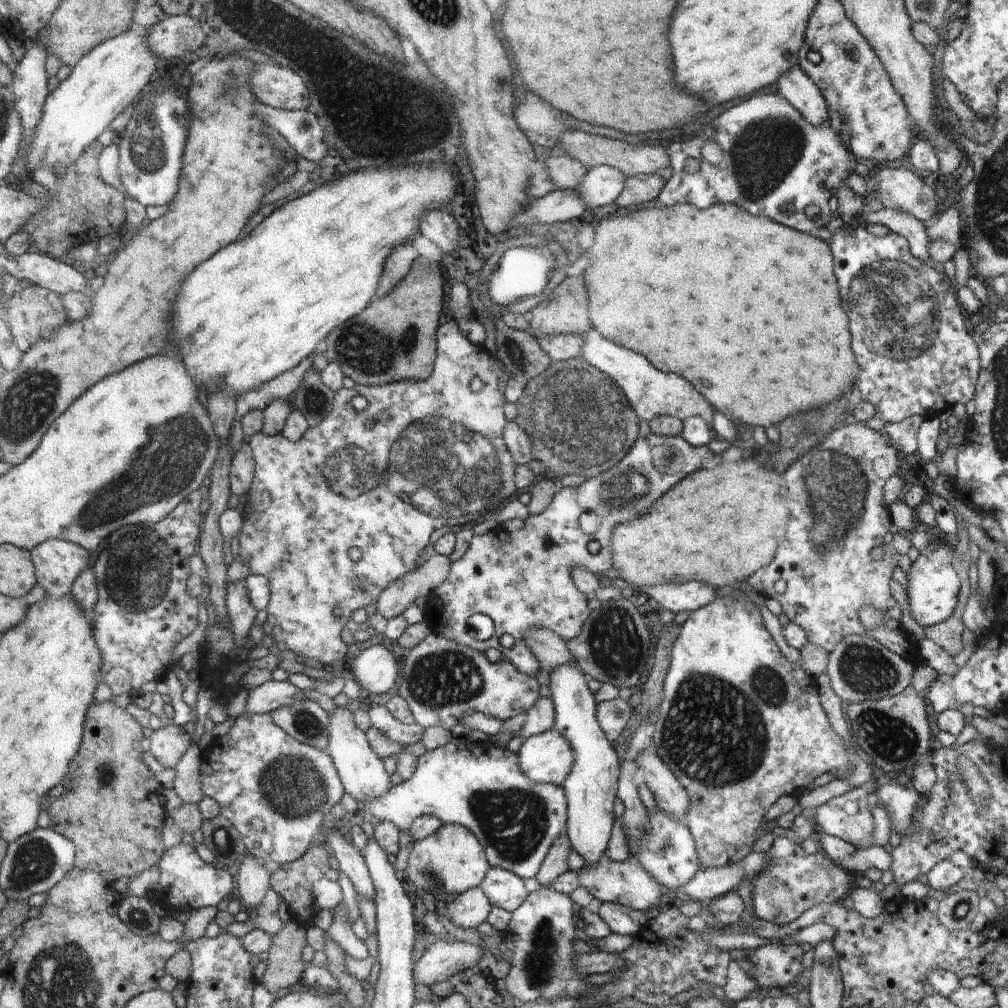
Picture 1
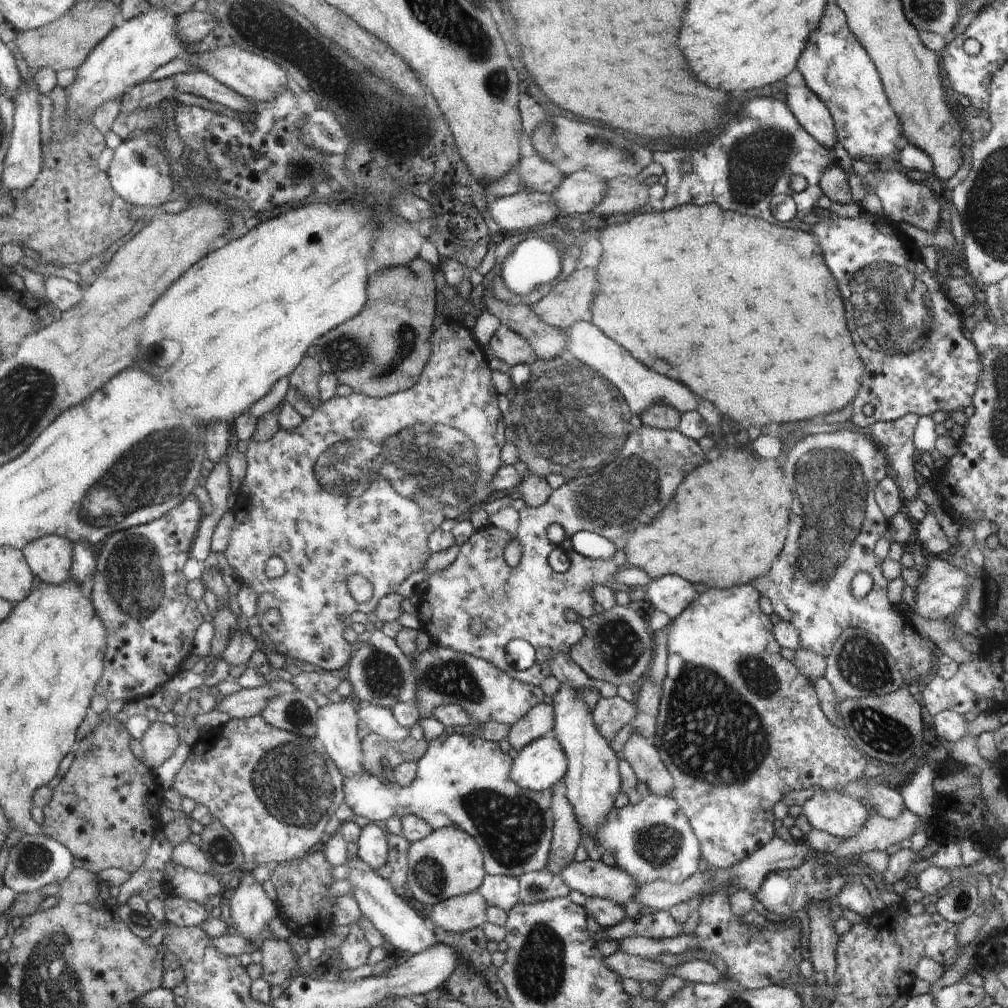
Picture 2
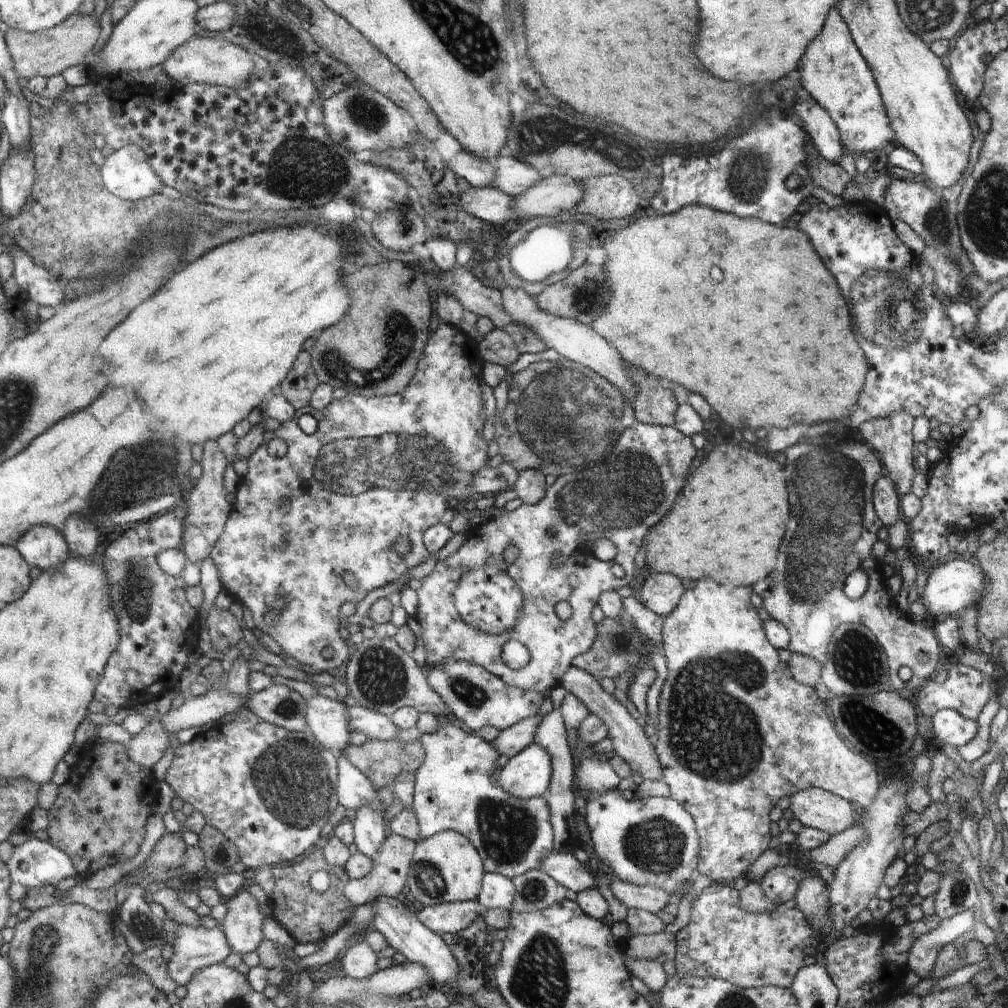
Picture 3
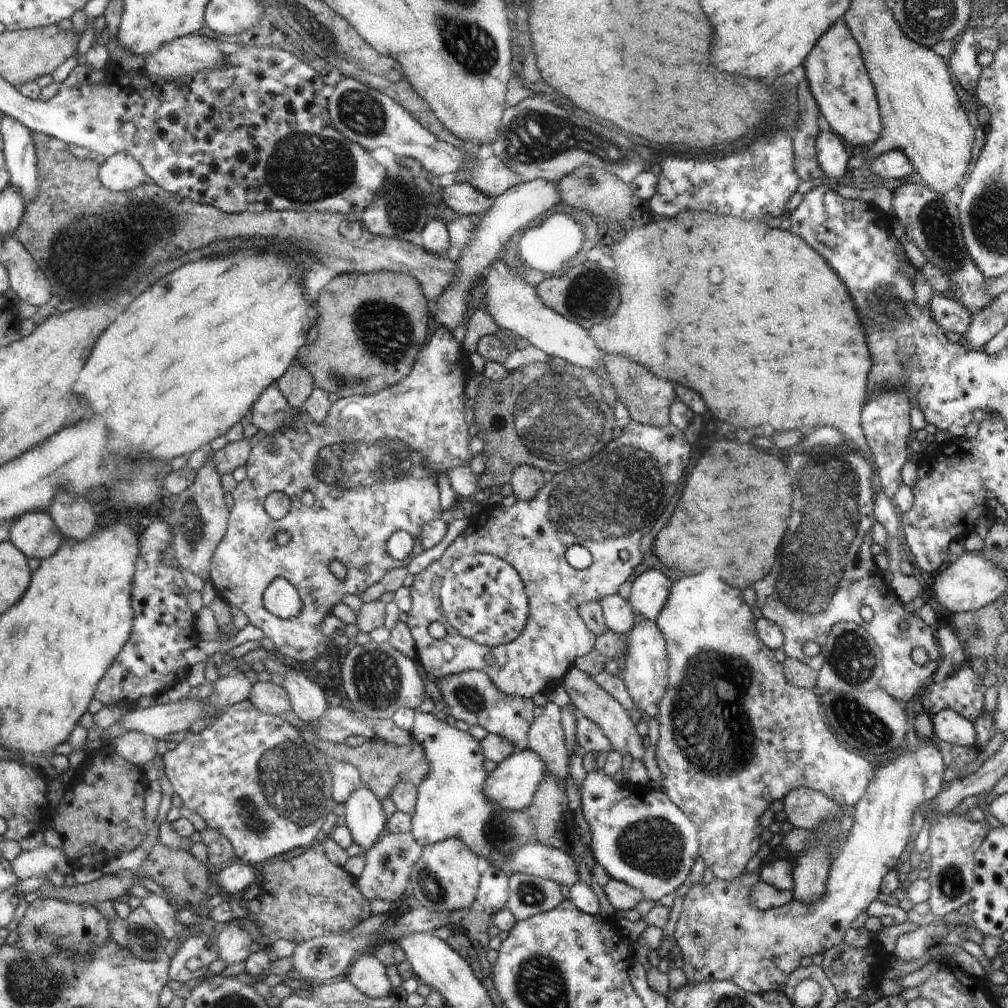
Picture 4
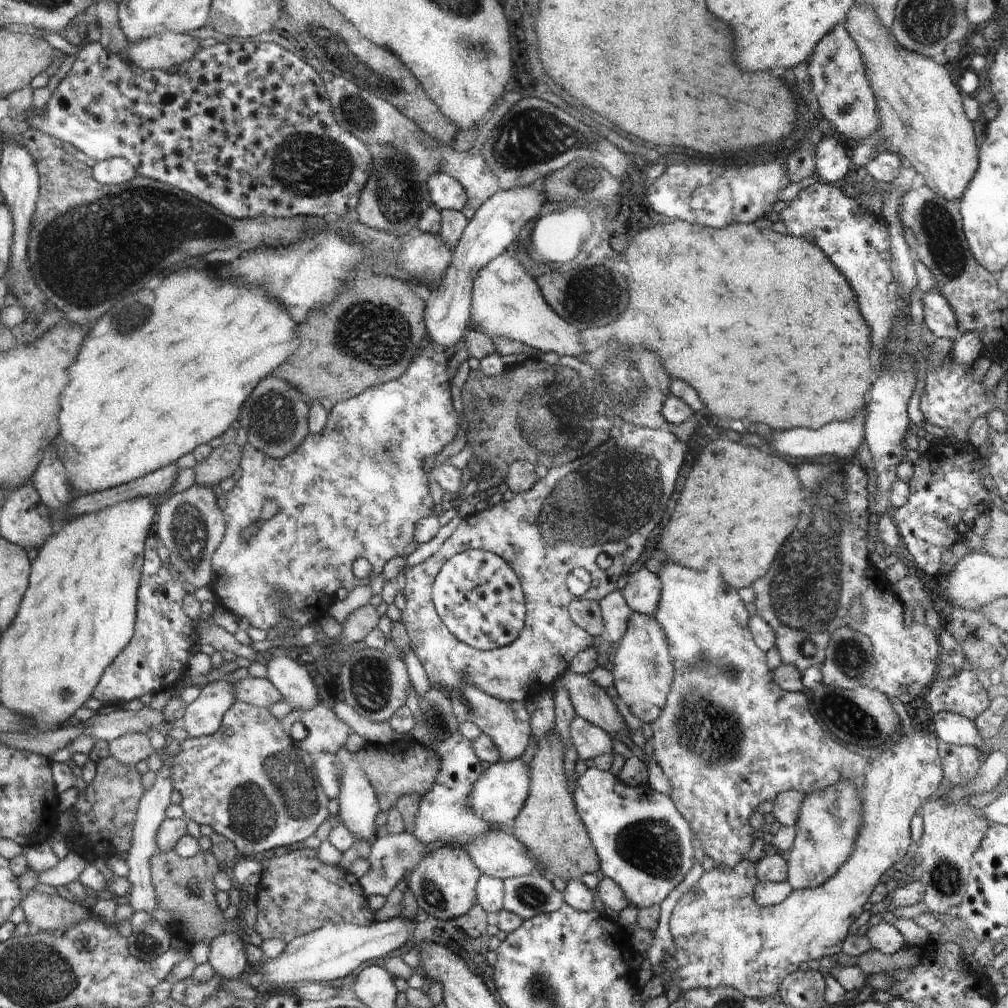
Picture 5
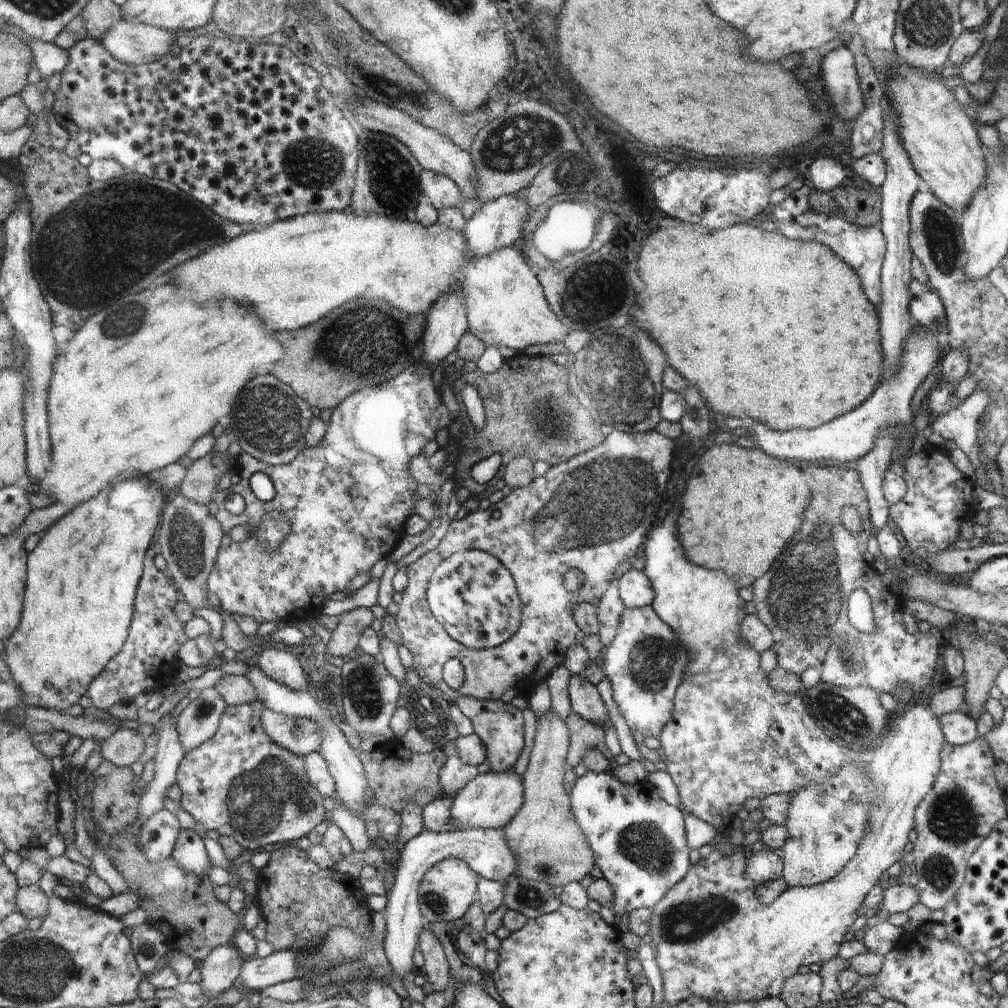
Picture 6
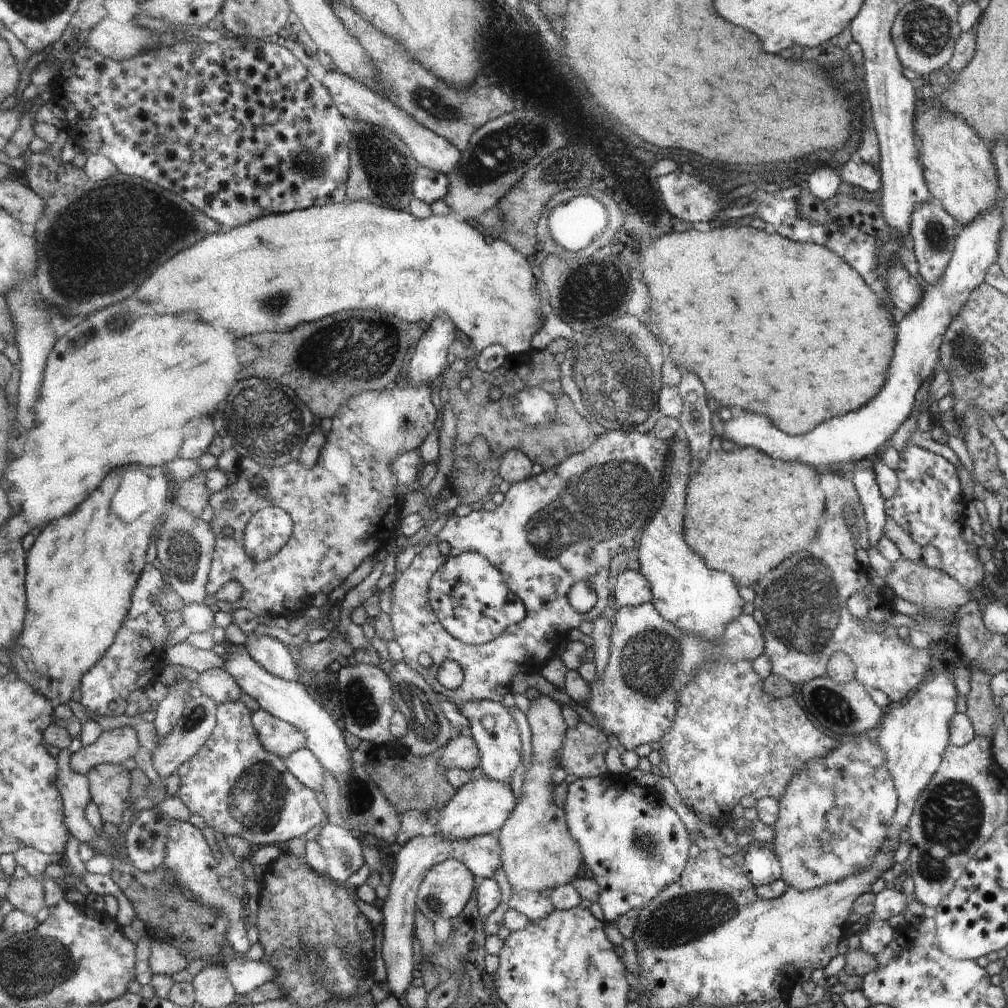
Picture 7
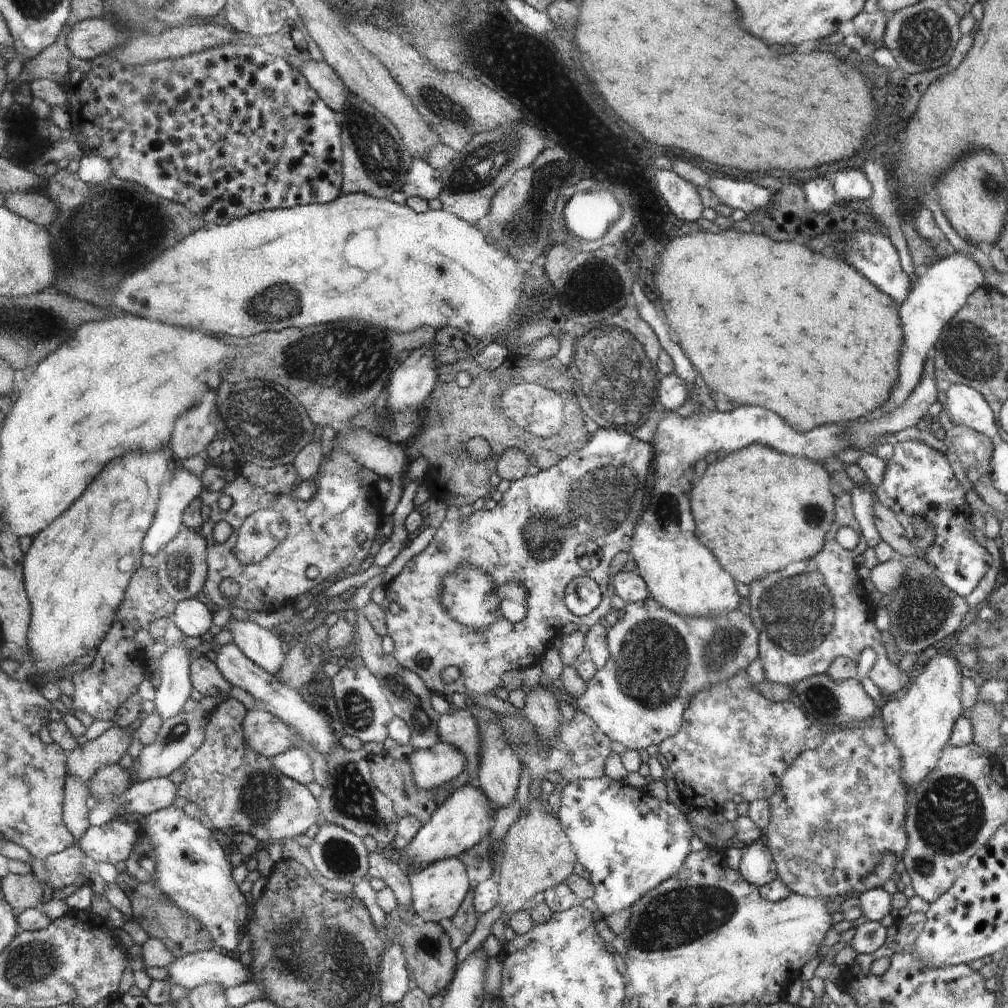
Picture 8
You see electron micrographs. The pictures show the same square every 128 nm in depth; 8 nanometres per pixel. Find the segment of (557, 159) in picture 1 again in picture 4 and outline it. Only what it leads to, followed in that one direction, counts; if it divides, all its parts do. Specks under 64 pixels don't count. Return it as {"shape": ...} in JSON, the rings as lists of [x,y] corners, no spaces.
{"shape":[[[490,156],[487,160],[478,161],[463,179],[477,192],[494,199],[522,180],[517,173],[511,172],[498,158]]]}

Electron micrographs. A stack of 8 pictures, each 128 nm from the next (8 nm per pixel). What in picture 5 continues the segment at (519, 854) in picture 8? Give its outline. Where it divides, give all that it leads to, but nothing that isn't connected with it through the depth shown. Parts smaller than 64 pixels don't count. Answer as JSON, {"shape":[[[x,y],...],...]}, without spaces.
{"shape":[[[556,728],[537,744],[538,750],[529,764],[532,774],[529,799],[512,824],[512,835],[533,855],[542,874],[550,881],[554,878],[572,881],[581,879],[585,874],[597,873],[601,869],[601,860],[584,822],[578,817],[576,802],[572,802],[566,788],[564,752],[567,752],[567,744],[562,744],[562,736]]]}

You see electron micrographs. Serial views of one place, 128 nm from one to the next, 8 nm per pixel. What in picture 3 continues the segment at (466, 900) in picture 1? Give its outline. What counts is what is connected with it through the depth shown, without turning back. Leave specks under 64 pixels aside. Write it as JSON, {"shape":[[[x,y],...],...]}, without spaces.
{"shape":[[[479,900],[446,902],[418,909],[416,916],[424,926],[438,933],[459,933],[466,930],[475,918],[485,917],[487,908]]]}

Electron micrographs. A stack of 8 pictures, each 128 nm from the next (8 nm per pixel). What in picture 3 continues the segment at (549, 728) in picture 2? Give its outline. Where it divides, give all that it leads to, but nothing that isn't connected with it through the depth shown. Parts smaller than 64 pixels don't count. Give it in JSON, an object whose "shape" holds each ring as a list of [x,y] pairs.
{"shape":[[[540,711],[534,716],[528,716],[524,720],[520,720],[518,724],[510,726],[510,728],[500,731],[498,738],[491,742],[500,755],[508,756],[508,758],[516,756],[520,751],[523,751],[528,745],[534,743],[536,736],[536,728],[542,722],[546,714]]]}

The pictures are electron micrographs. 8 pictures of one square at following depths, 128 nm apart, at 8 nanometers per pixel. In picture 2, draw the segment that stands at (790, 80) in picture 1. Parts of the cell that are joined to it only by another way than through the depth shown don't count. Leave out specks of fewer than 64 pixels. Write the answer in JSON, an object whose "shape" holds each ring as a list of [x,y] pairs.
{"shape":[[[802,82],[786,88],[787,105],[796,114],[798,123],[820,145],[834,150],[837,143],[835,125],[828,108]]]}

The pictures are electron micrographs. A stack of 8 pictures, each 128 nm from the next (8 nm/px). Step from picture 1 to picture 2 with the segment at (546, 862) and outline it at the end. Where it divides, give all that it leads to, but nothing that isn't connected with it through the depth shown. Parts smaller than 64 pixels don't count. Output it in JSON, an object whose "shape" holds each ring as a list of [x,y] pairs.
{"shape":[[[564,779],[551,789],[553,815],[553,840],[551,841],[548,865],[545,870],[560,873],[575,861],[575,851],[582,843],[581,827],[573,807],[567,800]]]}

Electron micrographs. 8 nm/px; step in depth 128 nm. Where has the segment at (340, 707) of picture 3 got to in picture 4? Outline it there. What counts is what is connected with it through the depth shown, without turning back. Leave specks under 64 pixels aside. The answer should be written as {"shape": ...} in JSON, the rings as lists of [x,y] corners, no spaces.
{"shape":[[[291,671],[276,678],[290,700],[291,710],[305,723],[315,723],[329,708],[325,692],[304,674]]]}

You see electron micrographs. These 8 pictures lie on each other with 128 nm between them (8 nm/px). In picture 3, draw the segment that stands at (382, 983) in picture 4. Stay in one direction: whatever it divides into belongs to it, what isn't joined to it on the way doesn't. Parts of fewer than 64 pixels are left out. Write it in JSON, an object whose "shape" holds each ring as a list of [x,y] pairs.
{"shape":[[[364,933],[352,938],[340,958],[343,974],[354,980],[364,980],[378,969],[376,953],[364,938]]]}

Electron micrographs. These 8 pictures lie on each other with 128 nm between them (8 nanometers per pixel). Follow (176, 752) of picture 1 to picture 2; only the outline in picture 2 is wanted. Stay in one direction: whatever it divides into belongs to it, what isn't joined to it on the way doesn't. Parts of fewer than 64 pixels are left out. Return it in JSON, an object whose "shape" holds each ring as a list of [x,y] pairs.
{"shape":[[[156,720],[142,738],[145,764],[155,770],[168,758],[175,755],[176,748],[182,744],[180,730],[167,720]]]}

